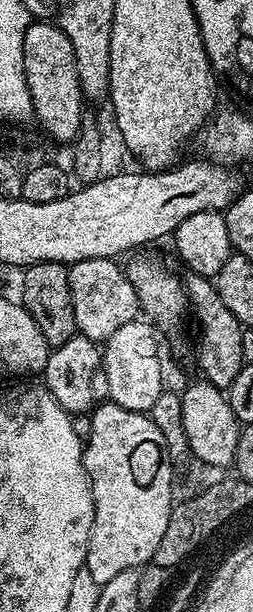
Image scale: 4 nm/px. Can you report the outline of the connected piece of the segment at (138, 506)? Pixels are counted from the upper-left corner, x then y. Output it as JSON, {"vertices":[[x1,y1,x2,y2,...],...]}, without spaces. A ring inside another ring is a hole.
{"vertices":[[111,399,104,400,95,404,92,412,89,414,90,434,85,434,84,448,82,450,82,462,86,468,86,473,90,477,90,486,92,487,92,495,94,496,94,522,92,523,92,535,90,536,90,546,88,547,88,555,86,556,86,570,88,575,92,575,92,579,96,579,99,587,108,583,108,579,112,579,116,575,120,575,120,571,128,571,136,569,141,565,151,564,158,557,162,548,162,540,164,539,164,531,167,530,168,519,172,508,172,498,170,499,170,488,174,485,174,469,171,458,167,454,166,442,164,436,161,435,159,428,150,415,146,413,137,413,134,410,128,410,125,407,118,406]]}

